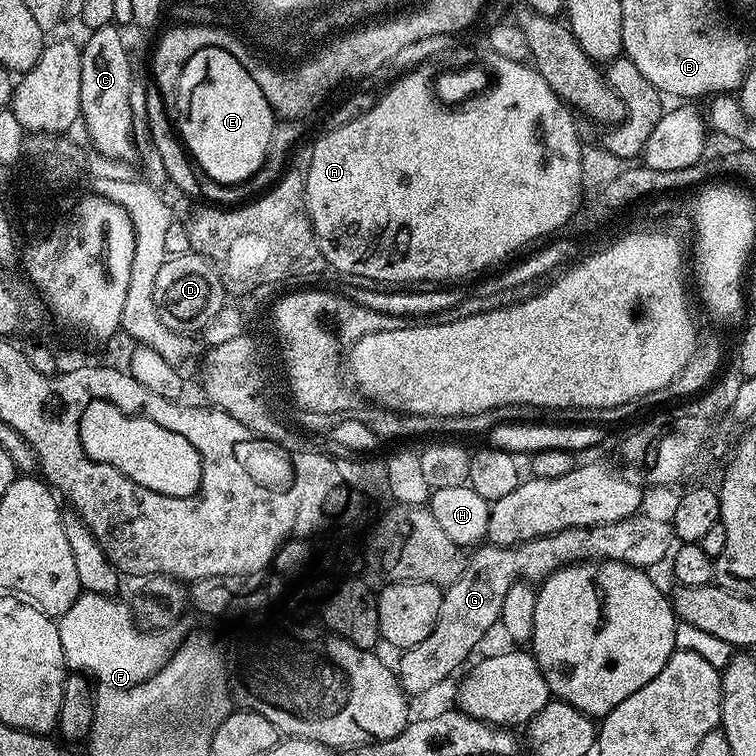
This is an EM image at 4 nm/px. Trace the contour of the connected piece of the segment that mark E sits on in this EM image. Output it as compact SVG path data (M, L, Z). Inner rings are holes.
M206 48L204 50L199 50L198 53L194 54L194 56L186 62L186 66L182 70L180 84L176 88L174 120L178 125L178 136L184 147L190 153L195 167L199 169L199 171L205 172L210 178L217 180L220 184L242 184L244 181L249 180L258 169L264 166L264 159L268 153L270 138L272 137L272 130L274 127L273 110L264 104L263 96L260 96L260 92L258 92L256 86L252 84L252 80L249 80L248 76L245 76L244 69L246 68L242 66L242 62L238 62L238 58L234 58L234 54L230 54L221 48Z

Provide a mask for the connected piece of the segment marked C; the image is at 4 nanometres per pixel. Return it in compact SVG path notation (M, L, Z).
M115 23L101 28L93 28L87 33L88 41L83 41L80 50L82 62L82 102L80 114L85 122L85 129L89 131L91 147L97 153L109 156L110 159L135 161L136 156L136 124L137 117L132 114L130 106L130 86L132 85L132 69L134 62L128 58L128 48L124 45L125 34Z

